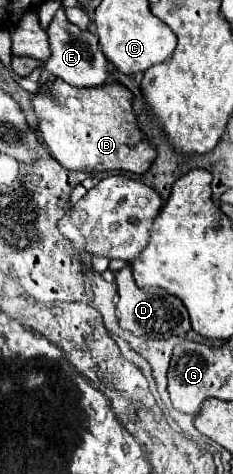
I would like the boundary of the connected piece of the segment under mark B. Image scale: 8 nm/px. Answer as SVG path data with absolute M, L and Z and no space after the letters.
M55 78L53 82L39 84L37 94L31 96L31 106L37 116L35 132L51 156L67 170L125 170L145 174L157 152L147 144L137 128L131 100L131 92L119 82L77 88Z

